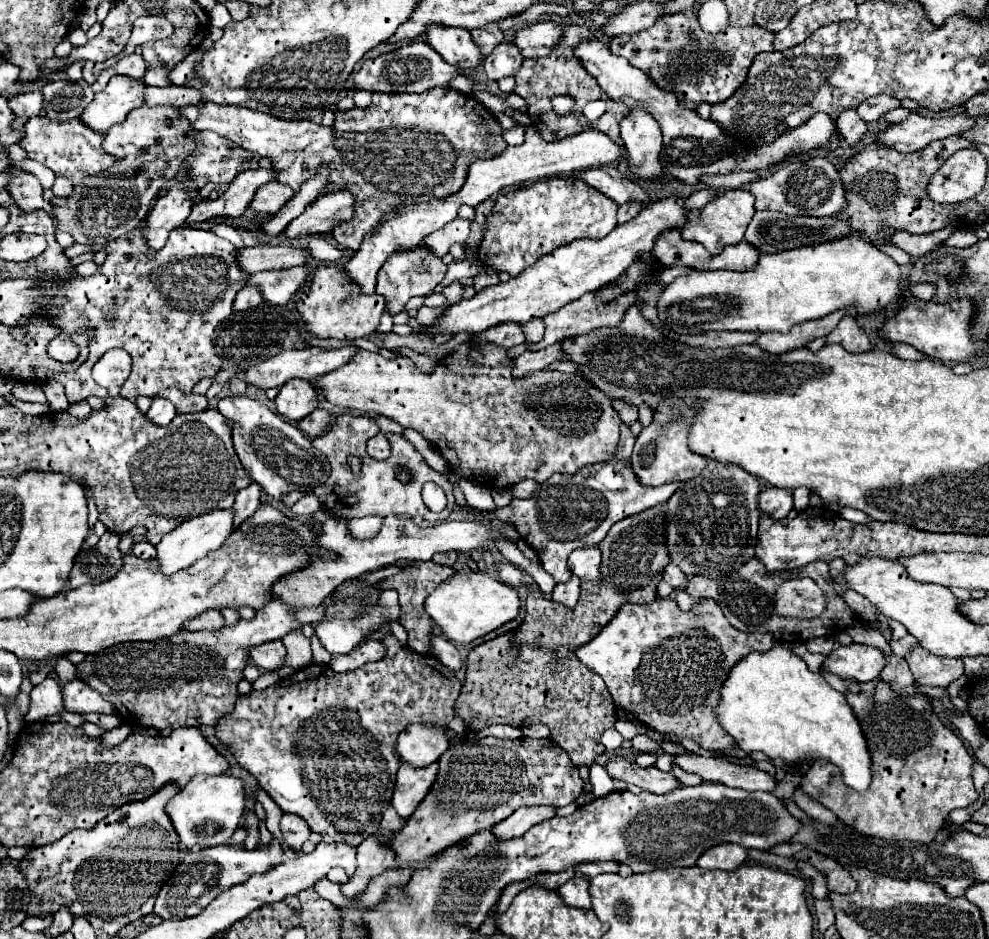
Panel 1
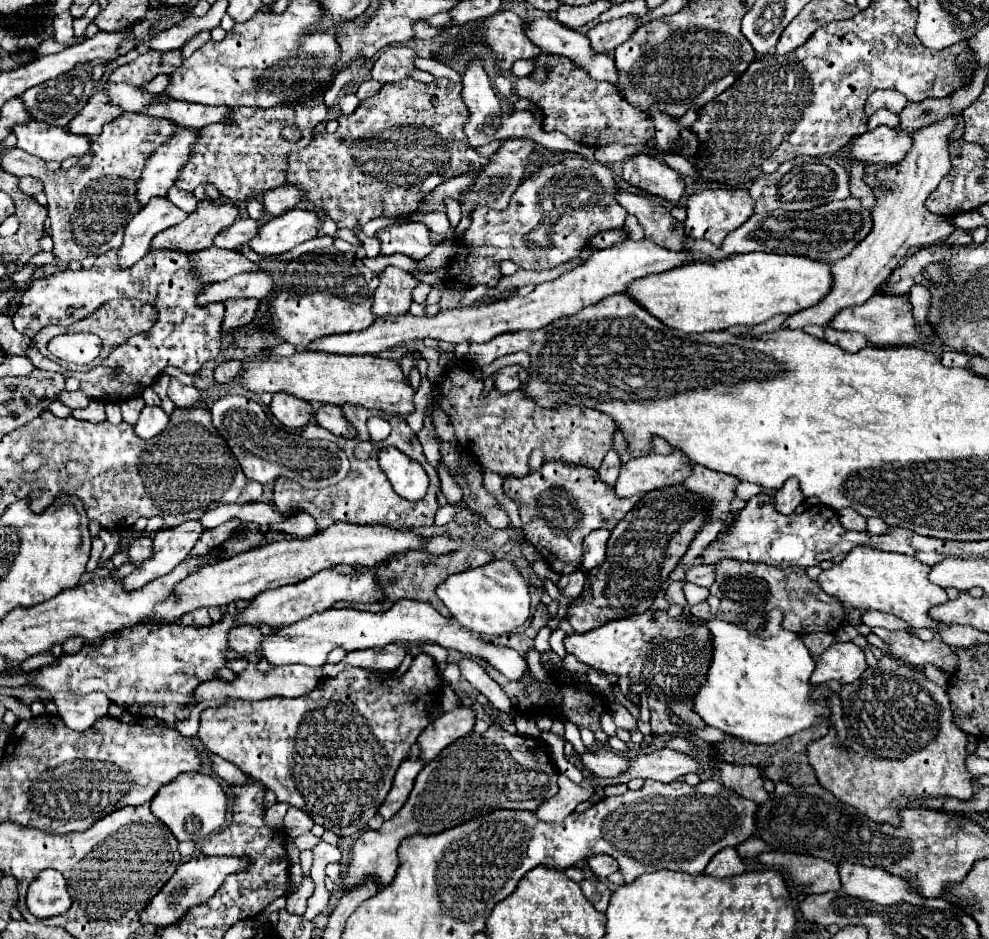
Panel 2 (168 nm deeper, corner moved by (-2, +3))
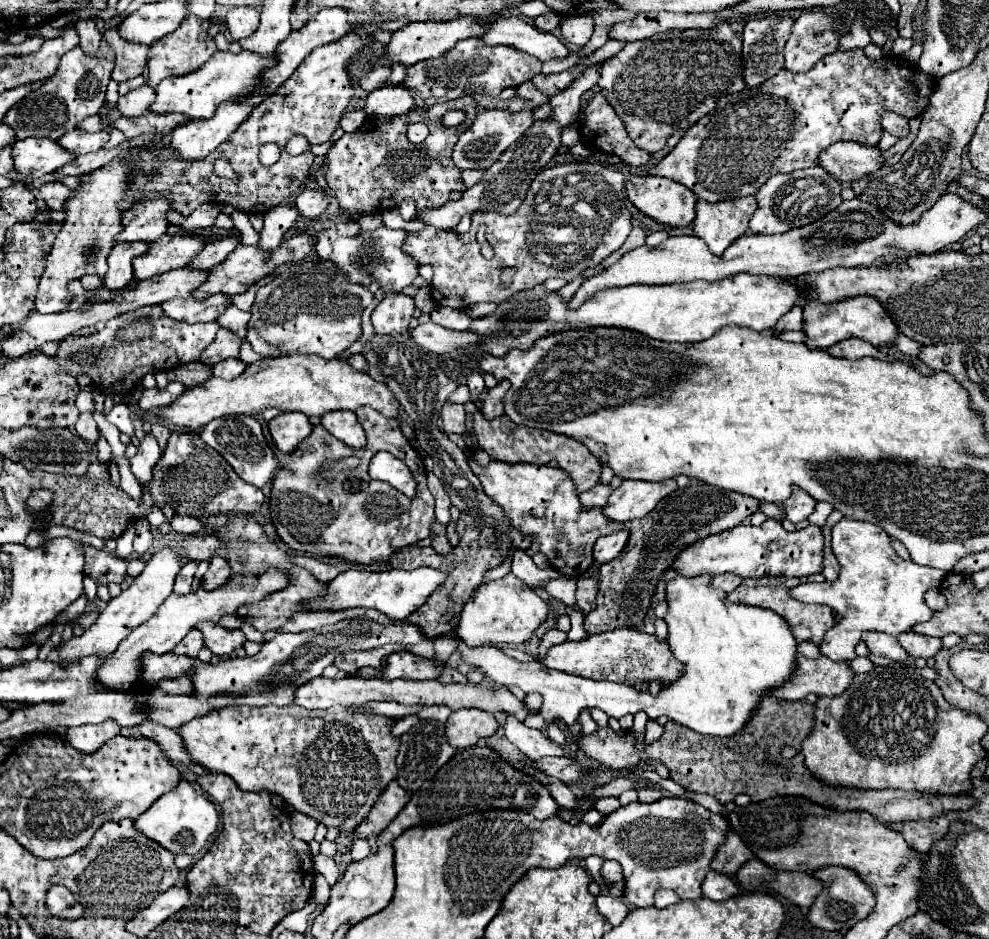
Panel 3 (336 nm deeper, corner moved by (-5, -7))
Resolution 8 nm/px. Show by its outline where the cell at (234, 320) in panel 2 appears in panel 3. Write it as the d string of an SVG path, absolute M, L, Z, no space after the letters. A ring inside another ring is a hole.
M220 328L214 342L202 352L200 360L206 364L216 364L220 360L238 358L240 356L240 344L242 344L242 338L234 330Z

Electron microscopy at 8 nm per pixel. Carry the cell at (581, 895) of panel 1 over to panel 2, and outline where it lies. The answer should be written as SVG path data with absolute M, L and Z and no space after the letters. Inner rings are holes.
M595 878L583 880L581 890L587 896L587 900L595 906L595 910L599 910L599 912L607 910L607 904L611 898L611 886L607 880L595 880Z

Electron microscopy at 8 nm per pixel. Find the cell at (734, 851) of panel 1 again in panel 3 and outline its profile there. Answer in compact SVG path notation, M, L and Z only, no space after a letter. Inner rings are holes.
M710 870L702 884L704 896L710 900L727 900L739 893L738 884L728 874Z

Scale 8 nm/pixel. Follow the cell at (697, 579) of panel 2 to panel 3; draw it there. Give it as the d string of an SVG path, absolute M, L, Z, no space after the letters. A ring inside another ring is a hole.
M734 574L716 576L716 578L714 578L714 586L720 588L720 590L724 590L724 592L732 592L740 582L742 582L742 578L738 578L738 576L734 576Z

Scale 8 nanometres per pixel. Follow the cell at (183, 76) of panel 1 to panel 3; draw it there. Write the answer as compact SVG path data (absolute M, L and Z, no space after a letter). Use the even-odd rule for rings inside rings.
M144 84L136 90L130 90L126 96L118 98L118 108L124 116L142 116L144 112L150 112L150 104L156 100L156 92Z

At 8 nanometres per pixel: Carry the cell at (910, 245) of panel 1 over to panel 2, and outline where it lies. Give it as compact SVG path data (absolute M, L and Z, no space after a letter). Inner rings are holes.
M853 162L849 188L851 188L851 194L853 194L853 196L859 196L859 198L863 200L863 204L867 206L867 210L871 210L871 208L873 208L873 192L871 192L871 188L867 188L867 184L863 182L863 170L865 170L865 166L861 166L859 162Z

